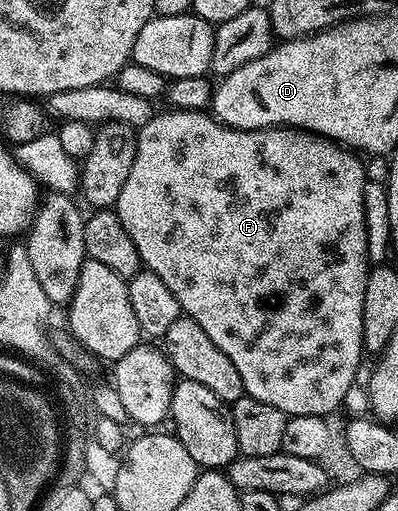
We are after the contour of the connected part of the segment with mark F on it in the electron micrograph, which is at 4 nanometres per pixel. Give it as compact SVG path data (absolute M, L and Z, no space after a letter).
M160 110L145 126L138 128L137 153L133 161L133 169L129 169L129 177L125 177L125 185L121 185L121 197L117 197L113 208L121 217L121 225L125 225L125 233L129 233L129 237L133 237L133 245L137 245L137 253L141 257L143 267L148 271L157 273L157 277L161 277L161 281L165 281L165 285L169 285L169 289L173 292L173 297L177 297L180 312L189 316L193 321L197 321L197 325L201 325L201 329L205 329L205 333L209 336L209 341L213 341L213 345L217 345L217 349L221 349L221 353L225 353L225 357L229 357L229 361L233 361L233 366L236 367L237 373L241 373L241 385L244 392L249 397L253 397L257 401L265 401L265 405L273 405L273 409L281 409L281 413L288 417L292 415L330 416L330 411L337 410L342 405L343 398L350 393L351 386L355 383L355 374L359 371L359 362L365 357L362 341L362 310L364 308L369 262L367 256L365 205L362 203L362 197L365 194L365 185L369 180L369 174L363 168L362 161L359 160L362 158L354 150L336 143L333 139L324 139L321 135L308 133L302 129L292 129L290 127L233 129L229 125L225 125L220 119L216 119L214 115L206 110L166 110Z

